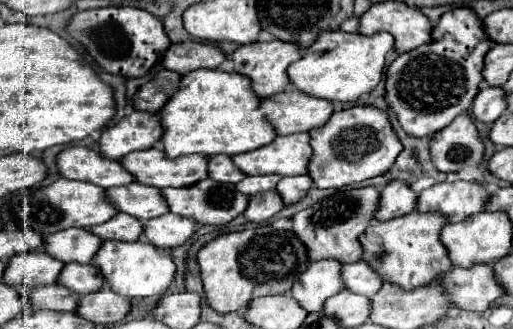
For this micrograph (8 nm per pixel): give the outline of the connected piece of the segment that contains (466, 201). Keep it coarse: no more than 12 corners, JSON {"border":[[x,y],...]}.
{"border":[[439,182],[419,194],[419,212],[461,222],[483,212],[479,182]]}

